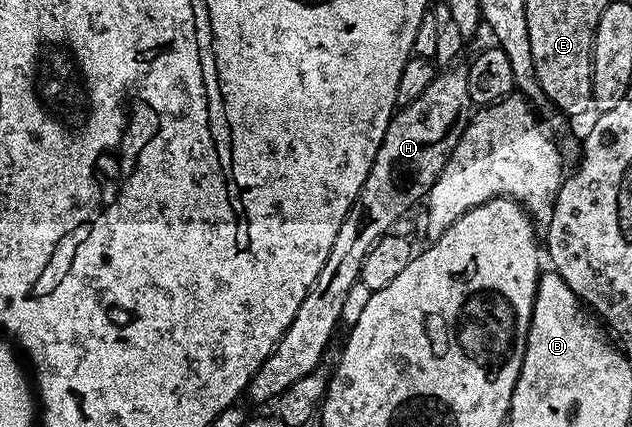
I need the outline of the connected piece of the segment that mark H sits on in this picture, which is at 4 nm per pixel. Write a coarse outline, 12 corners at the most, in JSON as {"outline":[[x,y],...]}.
{"outline":[[467,68],[392,117],[313,287],[247,384],[320,368],[365,257],[426,198],[472,118]]}

